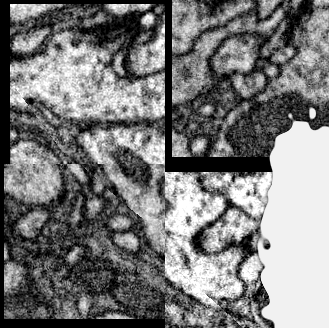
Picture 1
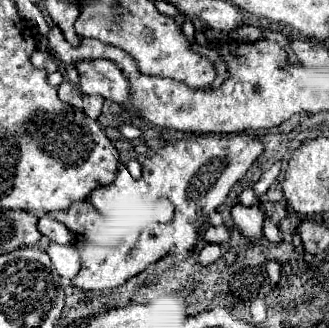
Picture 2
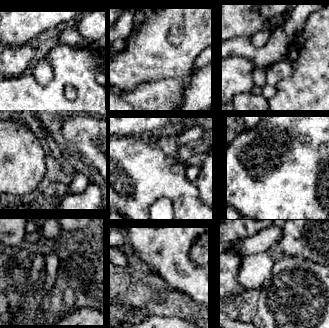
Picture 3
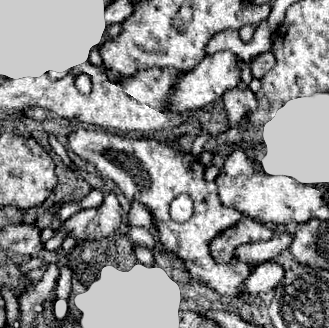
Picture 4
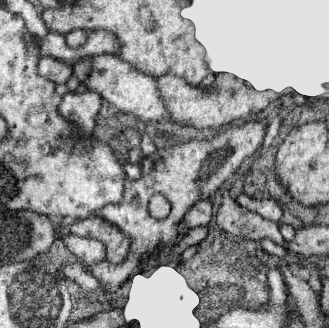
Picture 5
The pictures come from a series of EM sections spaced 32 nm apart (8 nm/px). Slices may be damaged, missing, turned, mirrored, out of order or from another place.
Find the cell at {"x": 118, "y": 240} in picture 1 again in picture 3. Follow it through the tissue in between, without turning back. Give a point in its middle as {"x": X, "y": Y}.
{"x": 114, "y": 255}

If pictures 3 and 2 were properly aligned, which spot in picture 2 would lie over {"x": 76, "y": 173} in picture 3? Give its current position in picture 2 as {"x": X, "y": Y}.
{"x": 253, "y": 190}

